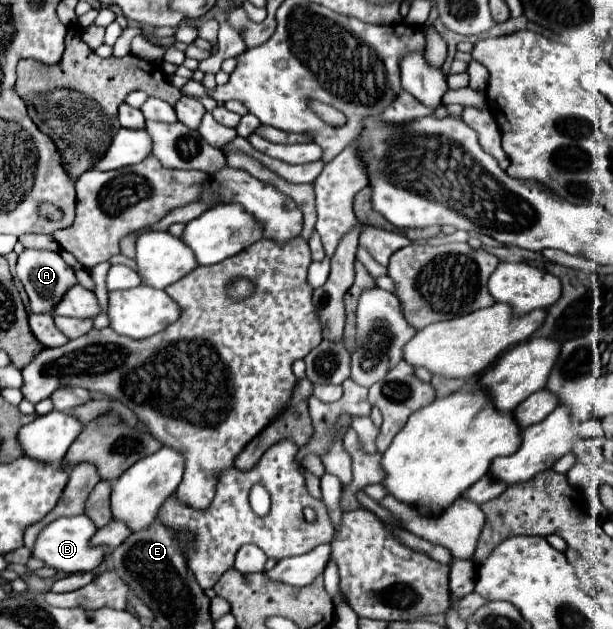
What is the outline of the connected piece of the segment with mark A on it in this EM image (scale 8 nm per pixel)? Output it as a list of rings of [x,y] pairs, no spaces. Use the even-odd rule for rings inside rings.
[[[25,249],[17,259],[17,277],[29,295],[33,313],[51,311],[65,289],[77,283],[63,257],[45,249]]]

